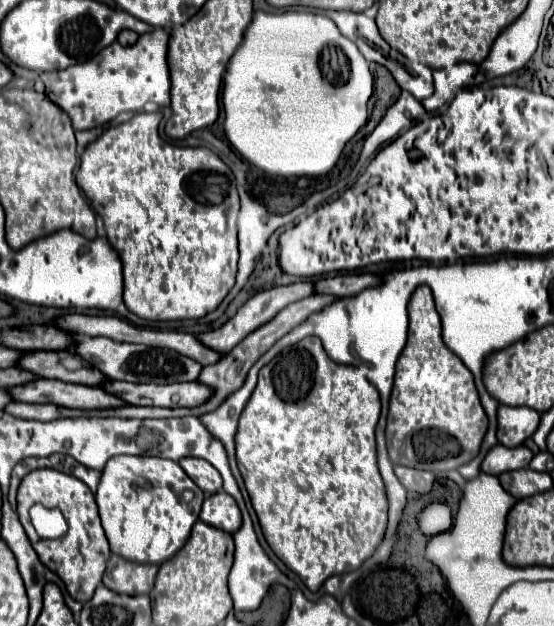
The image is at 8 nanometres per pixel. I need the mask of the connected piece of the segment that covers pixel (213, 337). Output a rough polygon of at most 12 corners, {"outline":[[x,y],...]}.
{"outline":[[314,282],[254,294],[222,328],[200,342],[228,352],[284,306],[314,294]]}

